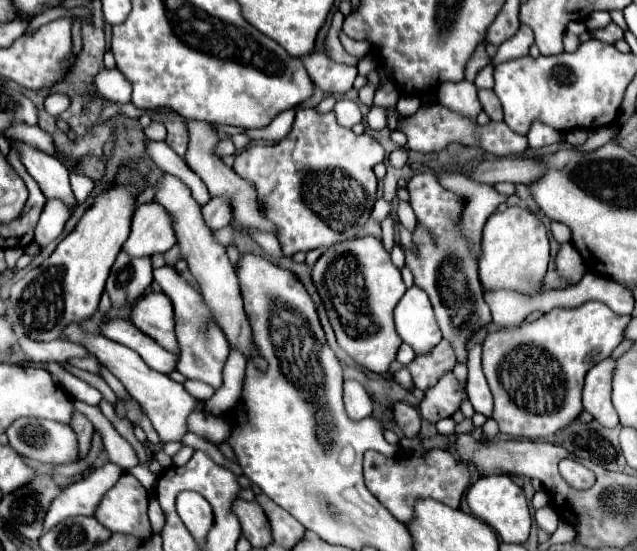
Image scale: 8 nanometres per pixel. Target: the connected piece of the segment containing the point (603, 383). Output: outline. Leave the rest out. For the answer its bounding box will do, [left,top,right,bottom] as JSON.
[584,358,620,428]

